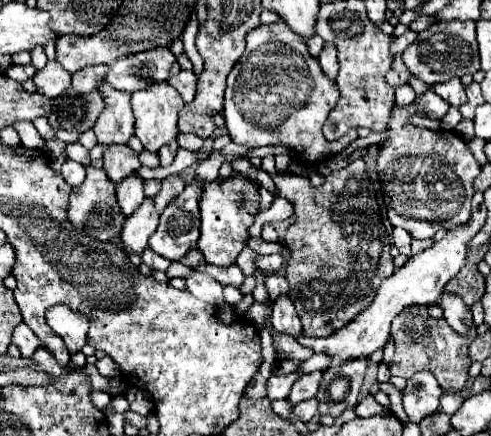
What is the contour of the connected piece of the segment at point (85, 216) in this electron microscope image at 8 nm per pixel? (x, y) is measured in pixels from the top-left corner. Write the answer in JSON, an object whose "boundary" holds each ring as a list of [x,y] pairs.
{"boundary":[[[87,167],[87,177],[83,185],[73,187],[73,193],[69,197],[69,219],[75,229],[99,241],[113,241],[121,233],[125,215],[119,211],[119,205],[117,205],[115,183],[111,183],[111,179],[105,175],[103,169]]]}

